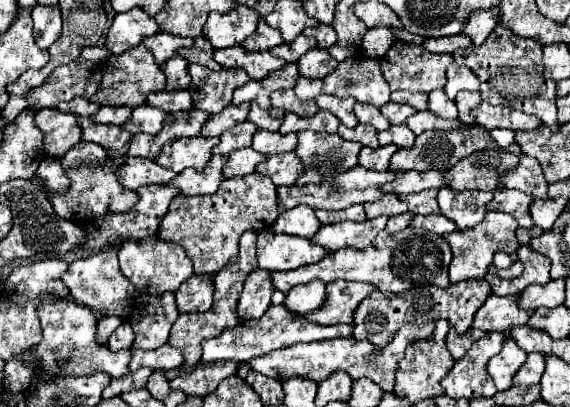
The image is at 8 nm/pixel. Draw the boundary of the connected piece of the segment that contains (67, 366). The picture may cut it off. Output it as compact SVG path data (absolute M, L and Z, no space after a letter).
M70 299L44 301L38 309L42 323L42 341L32 347L32 353L42 361L42 367L50 373L64 375L94 375L98 371L110 373L110 377L122 377L128 373L128 363L132 359L130 351L110 351L96 343L96 313Z

